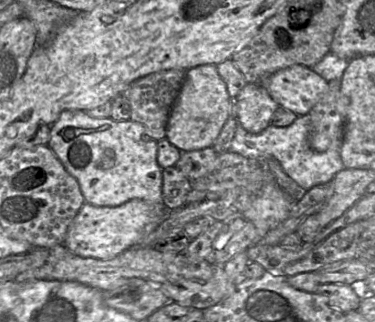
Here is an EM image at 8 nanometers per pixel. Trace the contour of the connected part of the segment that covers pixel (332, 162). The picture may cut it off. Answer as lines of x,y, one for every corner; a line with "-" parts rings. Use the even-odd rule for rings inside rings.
307,114
305,116
297,116
295,121
287,127
269,125
261,133
252,134
237,122
235,136
231,142
229,151
258,161
266,158
277,159
284,172
307,192
315,186
332,181
338,172
345,169
340,149
317,152
310,147
308,141
309,125
310,119

